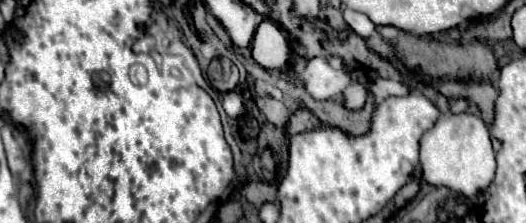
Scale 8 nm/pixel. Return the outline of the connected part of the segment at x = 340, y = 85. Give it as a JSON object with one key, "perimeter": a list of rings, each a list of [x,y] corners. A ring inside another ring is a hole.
{"perimeter":[[[312,58],[300,80],[314,100],[336,100],[348,86],[350,76],[344,70],[334,70],[324,58]]]}

